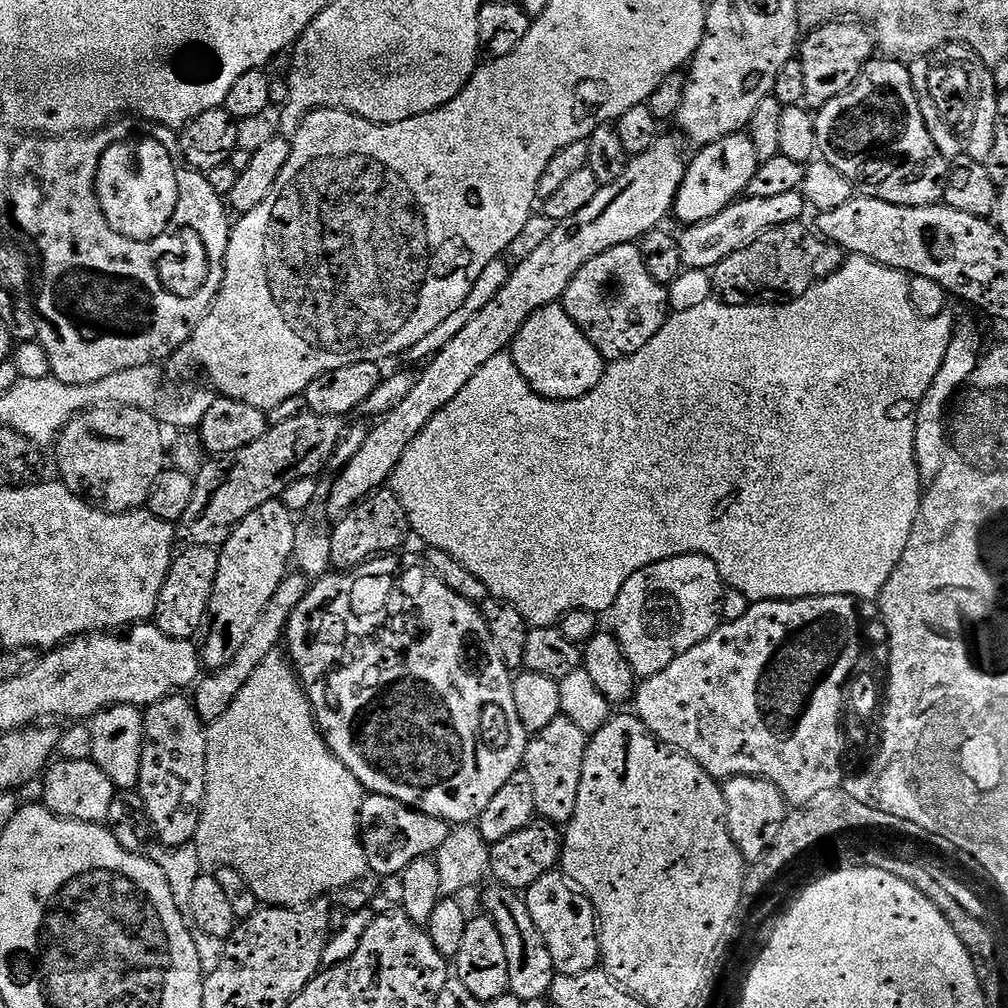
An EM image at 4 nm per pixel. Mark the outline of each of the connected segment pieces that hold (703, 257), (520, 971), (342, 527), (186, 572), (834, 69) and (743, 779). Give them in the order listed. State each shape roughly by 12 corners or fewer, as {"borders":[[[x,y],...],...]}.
{"borders":[[[803,191],[745,195],[679,233],[684,268],[709,271],[774,226],[794,224]],[[492,886],[487,915],[504,934],[511,995],[549,995],[554,958],[517,889]],[[395,492],[365,496],[331,529],[332,568],[350,572],[410,537]],[[188,546],[172,561],[154,617],[172,640],[205,627],[220,561]],[[833,22],[803,37],[806,104],[851,88],[873,59],[863,23]],[[729,776],[728,825],[745,859],[776,843],[790,815],[779,785]]]}

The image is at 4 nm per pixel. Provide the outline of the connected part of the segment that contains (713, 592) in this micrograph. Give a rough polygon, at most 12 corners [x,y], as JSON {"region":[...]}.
{"region":[[709,556],[631,576],[614,635],[637,677],[666,670],[722,623]]}

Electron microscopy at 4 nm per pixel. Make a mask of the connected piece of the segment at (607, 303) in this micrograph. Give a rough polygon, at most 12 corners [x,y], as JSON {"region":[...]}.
{"region":[[636,244],[590,258],[562,307],[608,362],[670,319]]}

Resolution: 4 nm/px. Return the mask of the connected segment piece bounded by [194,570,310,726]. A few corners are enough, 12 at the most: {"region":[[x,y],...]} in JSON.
{"region":[[296,570],[266,602],[250,638],[195,685],[205,725],[222,718],[254,670],[281,647],[310,580]]}

